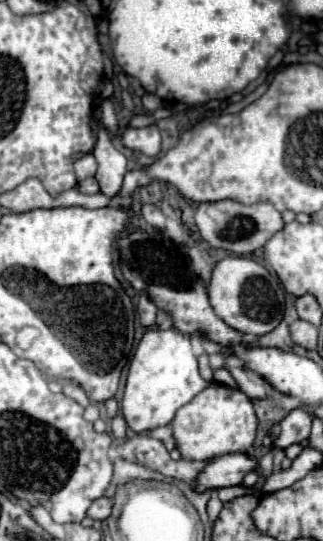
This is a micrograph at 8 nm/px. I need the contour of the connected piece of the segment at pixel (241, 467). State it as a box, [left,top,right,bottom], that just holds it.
[198,453,258,491]

